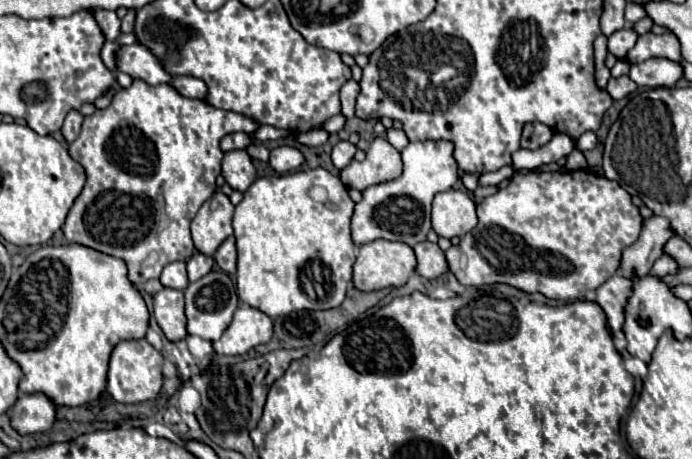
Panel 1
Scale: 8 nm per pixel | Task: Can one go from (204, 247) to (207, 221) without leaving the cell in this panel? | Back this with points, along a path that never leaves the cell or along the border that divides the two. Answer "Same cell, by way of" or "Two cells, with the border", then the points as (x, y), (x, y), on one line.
Same cell, by way of (203, 233)

